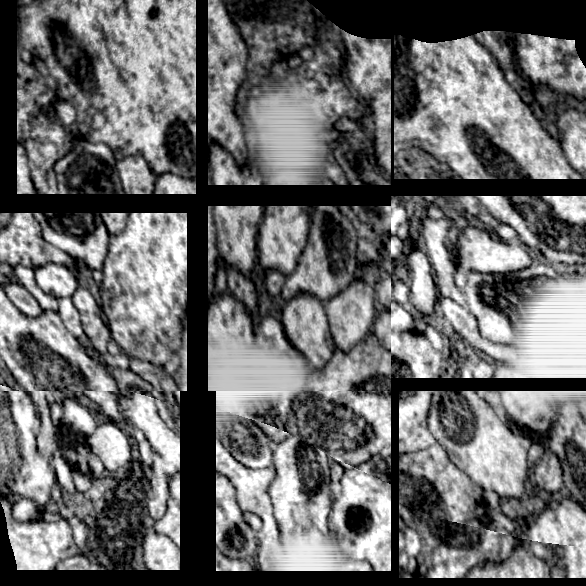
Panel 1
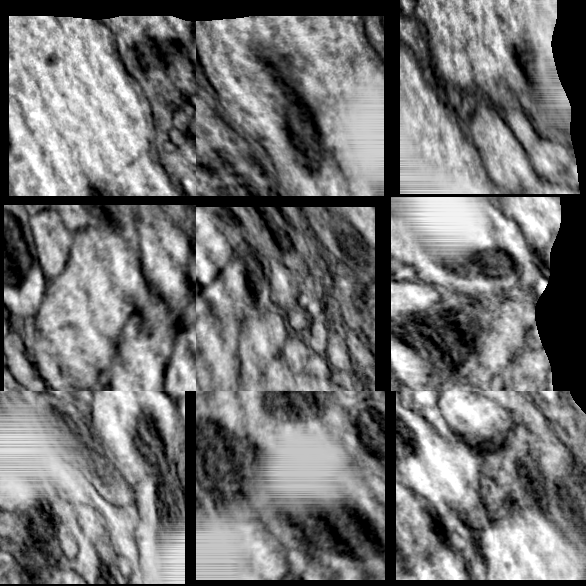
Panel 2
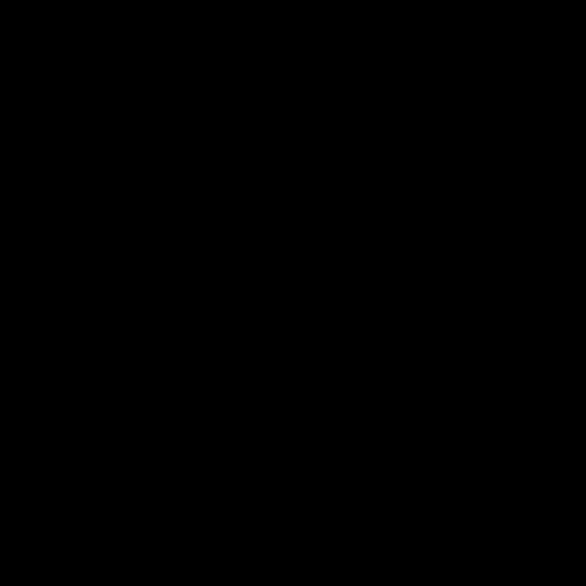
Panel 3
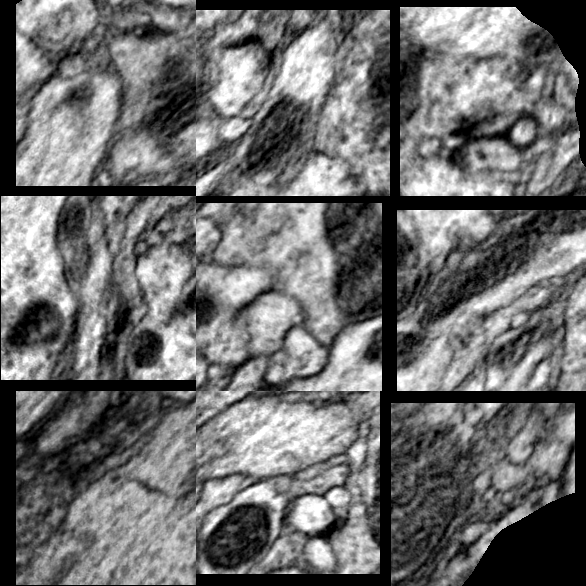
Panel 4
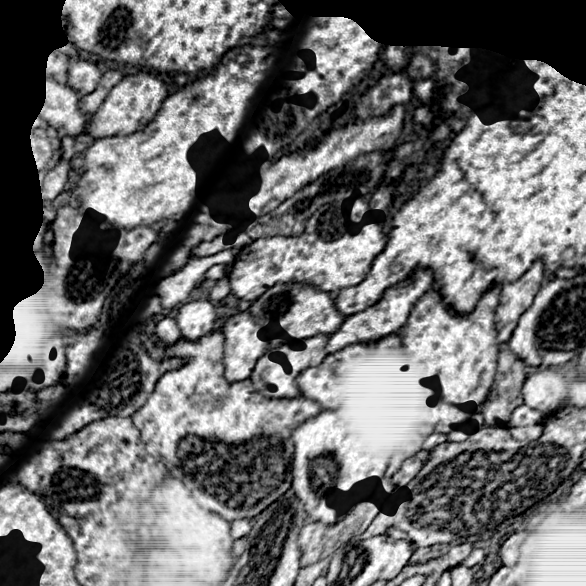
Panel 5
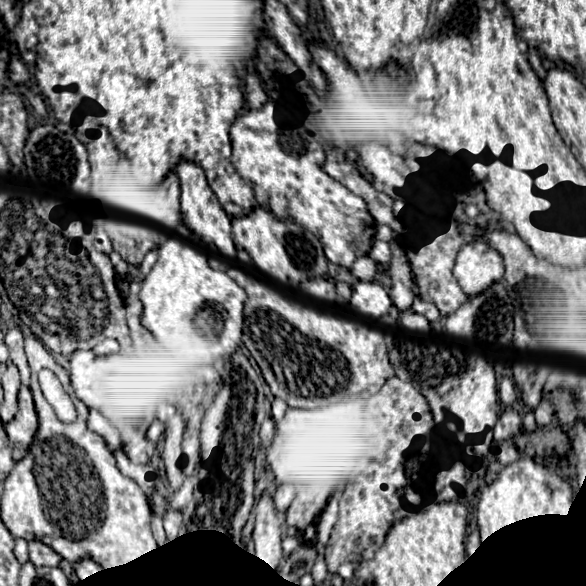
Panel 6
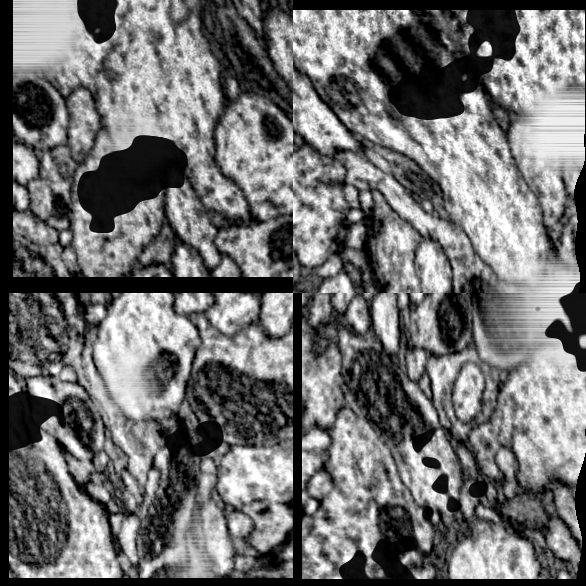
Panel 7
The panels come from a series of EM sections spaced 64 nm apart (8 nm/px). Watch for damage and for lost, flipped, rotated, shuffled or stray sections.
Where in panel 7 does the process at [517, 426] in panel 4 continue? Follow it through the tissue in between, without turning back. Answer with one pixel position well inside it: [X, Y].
[28, 512]

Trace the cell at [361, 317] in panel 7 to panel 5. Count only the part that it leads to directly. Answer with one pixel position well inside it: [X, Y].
[166, 331]

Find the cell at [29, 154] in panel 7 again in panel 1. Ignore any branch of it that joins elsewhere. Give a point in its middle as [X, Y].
[58, 280]

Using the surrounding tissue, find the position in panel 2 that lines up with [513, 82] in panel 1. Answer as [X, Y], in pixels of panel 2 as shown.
[429, 81]

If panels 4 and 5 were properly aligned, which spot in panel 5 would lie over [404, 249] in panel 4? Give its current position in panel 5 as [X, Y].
[226, 493]

